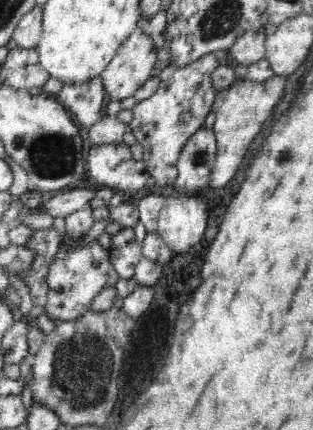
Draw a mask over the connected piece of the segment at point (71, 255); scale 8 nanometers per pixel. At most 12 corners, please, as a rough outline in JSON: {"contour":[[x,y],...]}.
{"contour":[[97,240],[61,241],[47,271],[51,319],[91,309],[119,275]]}

